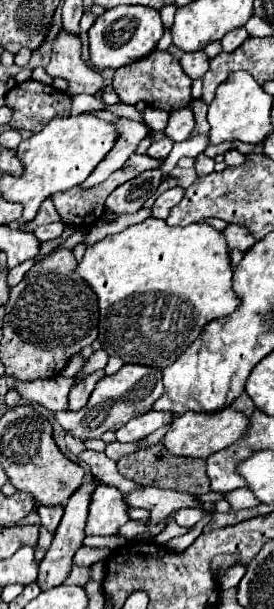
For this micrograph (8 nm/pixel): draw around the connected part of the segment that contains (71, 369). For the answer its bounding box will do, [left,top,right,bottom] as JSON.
[61,356,85,378]

